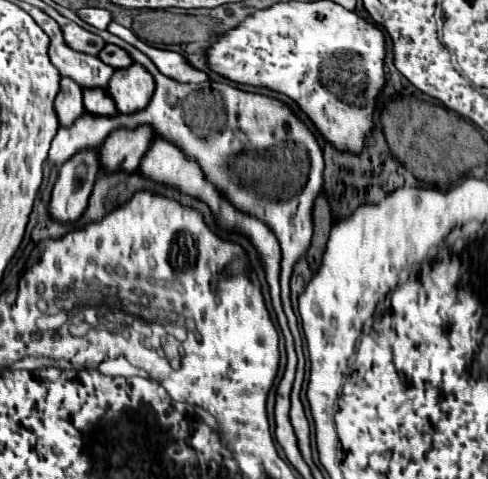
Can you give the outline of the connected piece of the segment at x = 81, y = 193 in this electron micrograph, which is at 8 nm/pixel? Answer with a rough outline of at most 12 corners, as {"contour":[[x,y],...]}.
{"contour":[[99,151],[65,161],[49,213],[75,221],[87,209],[101,169]]}

